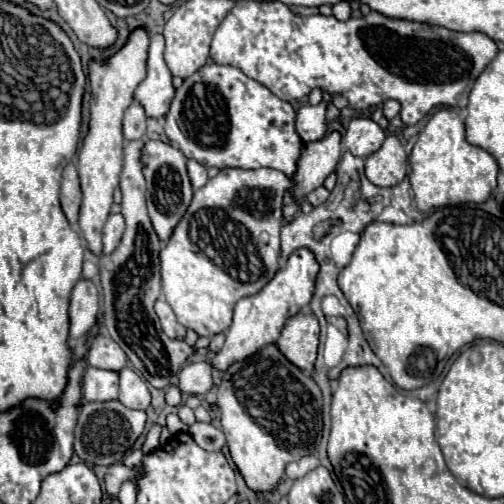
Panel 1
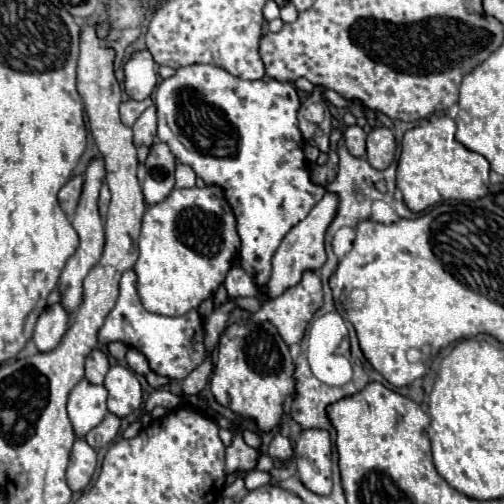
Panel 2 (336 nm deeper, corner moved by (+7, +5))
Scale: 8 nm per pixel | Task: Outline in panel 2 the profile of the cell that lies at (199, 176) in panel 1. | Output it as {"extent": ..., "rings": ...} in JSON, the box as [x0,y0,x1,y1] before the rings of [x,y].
{"extent":[175,164,195,188],"rings":[[[177,164],[177,172],[175,172],[175,180],[177,180],[177,188],[193,188],[195,186],[195,172],[191,170],[191,166],[185,164]]]}

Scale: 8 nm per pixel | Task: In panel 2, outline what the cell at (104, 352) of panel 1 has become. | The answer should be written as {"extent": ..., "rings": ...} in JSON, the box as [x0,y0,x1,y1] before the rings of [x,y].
{"extent":[85,348,109,384],"rings":[[[95,348],[85,362],[85,378],[93,384],[103,384],[107,370],[109,370],[109,356],[103,350]]]}

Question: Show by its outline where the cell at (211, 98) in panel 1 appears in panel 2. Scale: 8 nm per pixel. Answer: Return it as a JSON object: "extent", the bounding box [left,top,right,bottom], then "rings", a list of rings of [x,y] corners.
{"extent":[155,64,325,284],"rings":[[[191,64],[179,68],[171,78],[157,86],[155,106],[159,118],[157,138],[171,148],[177,162],[191,166],[205,184],[217,184],[225,190],[225,198],[235,212],[237,232],[241,236],[239,264],[245,272],[253,274],[253,282],[265,284],[271,270],[271,256],[285,234],[297,226],[325,194],[323,186],[309,180],[303,138],[297,128],[299,96],[295,86],[277,80],[243,80],[219,66]]]}

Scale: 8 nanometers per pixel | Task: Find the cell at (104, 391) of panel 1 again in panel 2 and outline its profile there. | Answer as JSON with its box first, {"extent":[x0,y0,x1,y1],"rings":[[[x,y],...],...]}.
{"extent":[67,380,107,438],"rings":[[[81,380],[69,394],[67,412],[75,434],[81,438],[91,428],[95,428],[103,416],[107,414],[107,390],[103,384],[91,384],[89,380]]]}

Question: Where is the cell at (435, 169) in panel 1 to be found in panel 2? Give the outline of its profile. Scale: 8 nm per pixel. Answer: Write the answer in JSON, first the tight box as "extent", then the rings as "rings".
{"extent":[397,116,489,213],"rings":[[[437,116],[405,132],[397,164],[397,188],[413,213],[423,213],[439,200],[477,200],[489,188],[489,162],[455,140],[455,122],[449,116]]]}

